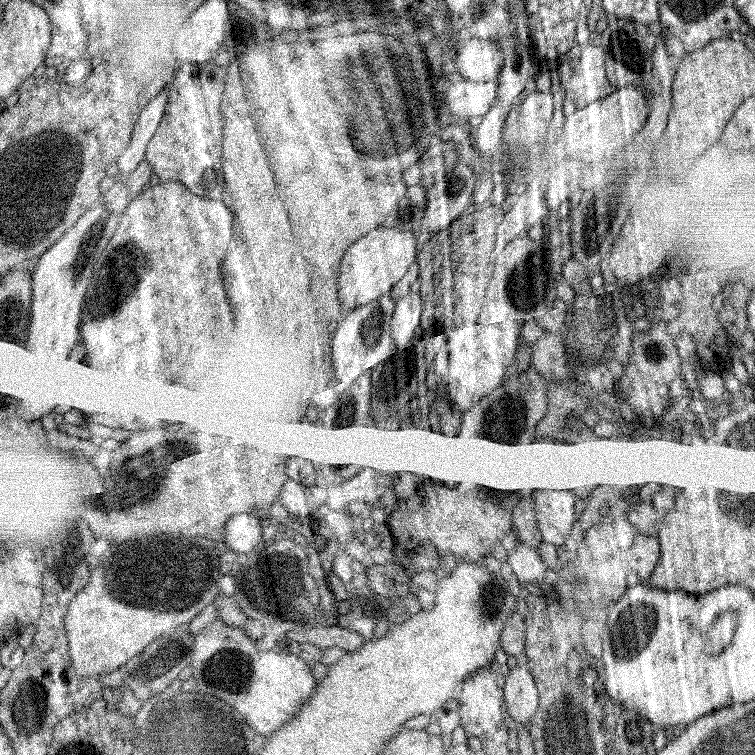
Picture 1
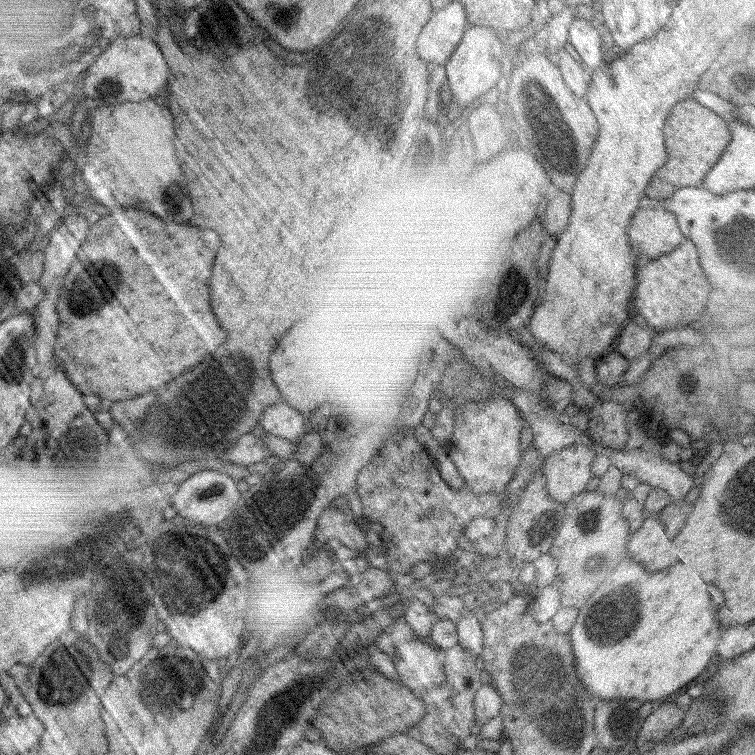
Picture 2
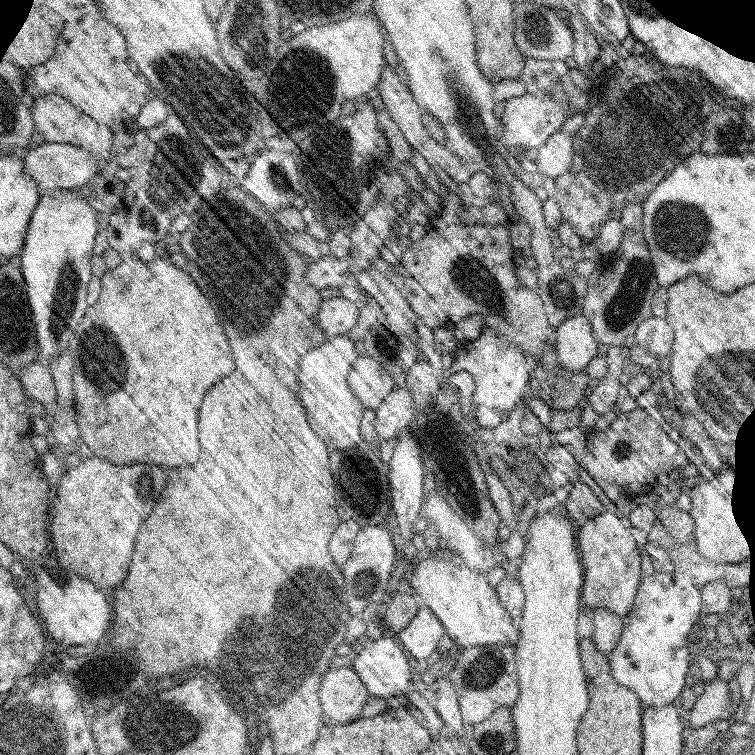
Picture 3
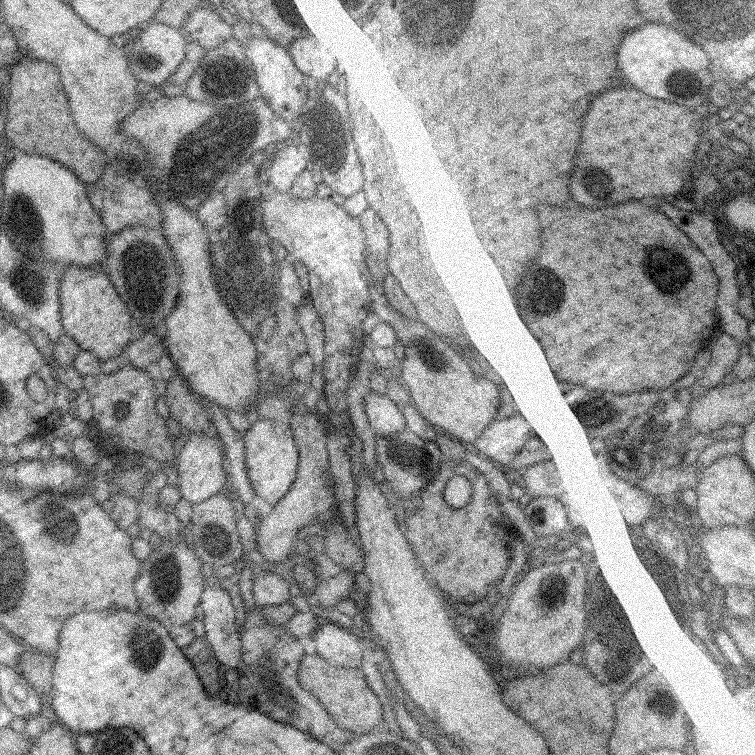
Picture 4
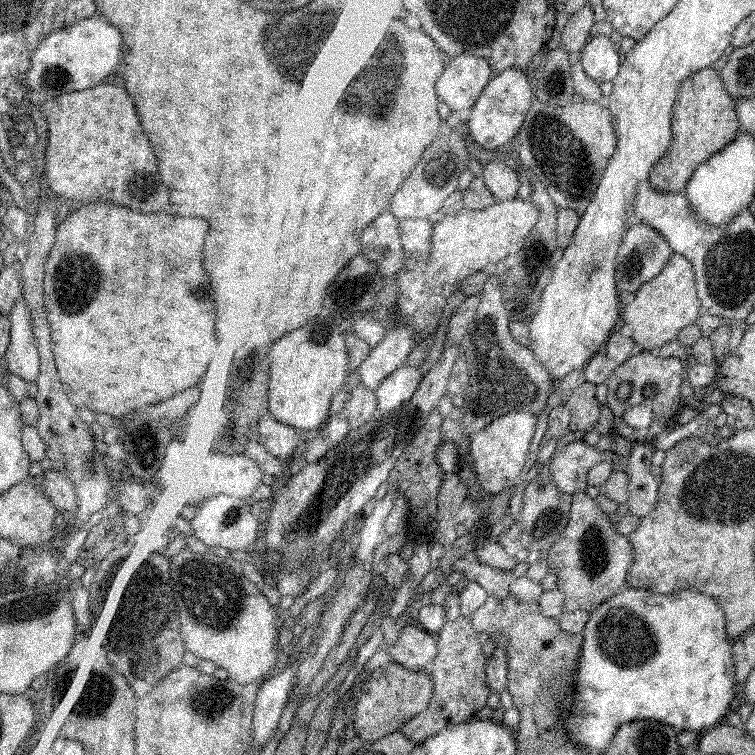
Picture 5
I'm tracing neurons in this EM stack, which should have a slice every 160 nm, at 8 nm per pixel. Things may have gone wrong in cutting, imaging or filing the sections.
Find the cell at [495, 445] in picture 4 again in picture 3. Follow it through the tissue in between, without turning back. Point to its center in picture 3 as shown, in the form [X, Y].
[337, 315]

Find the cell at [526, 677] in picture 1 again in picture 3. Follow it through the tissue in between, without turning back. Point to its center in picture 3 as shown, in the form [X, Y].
[553, 159]

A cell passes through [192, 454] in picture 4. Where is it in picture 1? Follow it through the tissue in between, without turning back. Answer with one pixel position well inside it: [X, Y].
[555, 516]

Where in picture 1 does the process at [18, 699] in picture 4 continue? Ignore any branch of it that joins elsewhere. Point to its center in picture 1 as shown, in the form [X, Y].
[651, 654]

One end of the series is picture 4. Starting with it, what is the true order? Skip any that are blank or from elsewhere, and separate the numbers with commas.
4, 5, 2, 3, 1

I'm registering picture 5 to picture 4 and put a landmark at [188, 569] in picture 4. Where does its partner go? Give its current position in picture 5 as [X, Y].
[560, 558]

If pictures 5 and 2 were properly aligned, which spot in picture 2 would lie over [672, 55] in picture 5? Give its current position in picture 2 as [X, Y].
[656, 71]

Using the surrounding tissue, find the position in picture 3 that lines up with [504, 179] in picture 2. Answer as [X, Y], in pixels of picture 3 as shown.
[447, 603]

